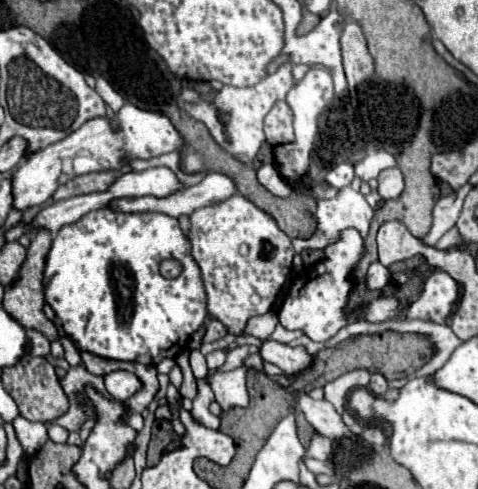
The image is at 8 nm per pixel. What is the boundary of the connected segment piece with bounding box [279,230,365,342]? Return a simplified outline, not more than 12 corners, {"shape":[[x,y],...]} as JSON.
{"shape":[[345,230],[325,248],[279,322],[325,342],[345,322],[363,238]]}

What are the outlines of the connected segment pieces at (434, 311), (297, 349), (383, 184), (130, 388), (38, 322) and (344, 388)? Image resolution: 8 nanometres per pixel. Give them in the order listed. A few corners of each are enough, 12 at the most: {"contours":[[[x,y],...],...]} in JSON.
{"contours":[[[447,272],[425,282],[407,318],[447,322],[459,286]],[[265,340],[259,354],[285,374],[297,376],[313,366],[305,346]],[[387,168],[379,176],[383,200],[397,198],[403,190],[399,168]],[[115,370],[103,376],[107,392],[127,402],[141,390],[133,372]],[[39,228],[3,308],[25,328],[59,340],[45,316],[43,270],[51,232]],[[351,370],[325,384],[325,400],[345,406],[351,390],[369,384],[369,370]]]}

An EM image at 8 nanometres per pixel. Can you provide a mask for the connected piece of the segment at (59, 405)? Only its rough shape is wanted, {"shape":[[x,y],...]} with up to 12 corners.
{"shape":[[29,356],[3,386],[33,422],[69,410],[55,366]]}

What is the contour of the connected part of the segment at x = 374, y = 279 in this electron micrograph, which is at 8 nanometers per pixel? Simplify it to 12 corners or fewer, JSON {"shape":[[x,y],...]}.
{"shape":[[373,262],[367,270],[365,286],[383,290],[391,274],[381,262]]}

